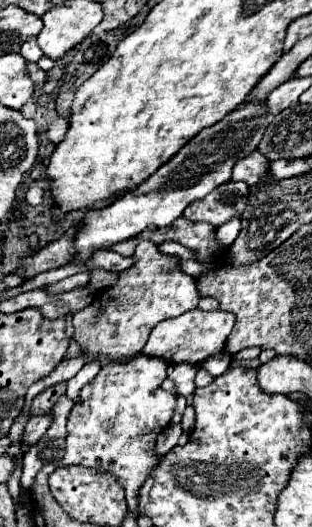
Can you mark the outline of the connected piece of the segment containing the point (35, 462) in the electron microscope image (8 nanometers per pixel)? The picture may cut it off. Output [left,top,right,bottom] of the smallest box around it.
[20,395,72,491]

